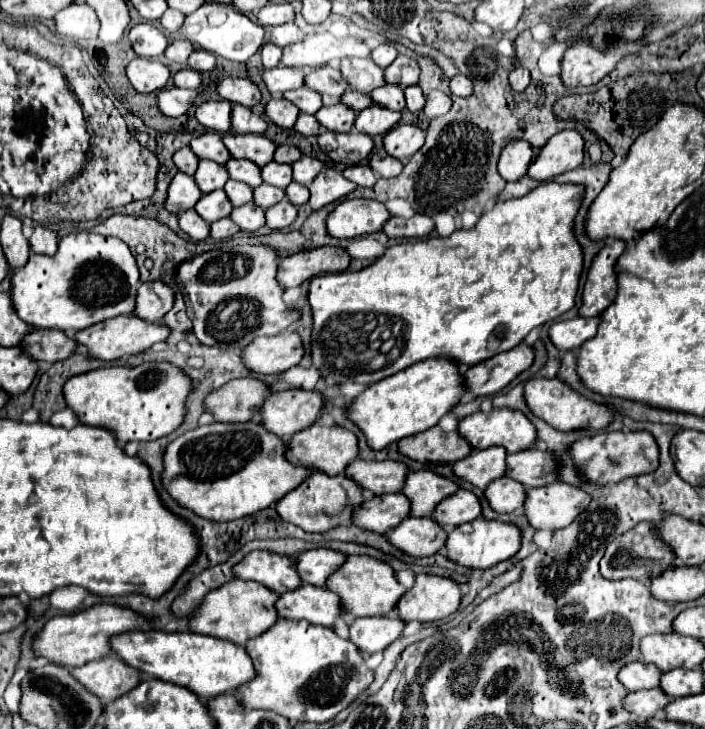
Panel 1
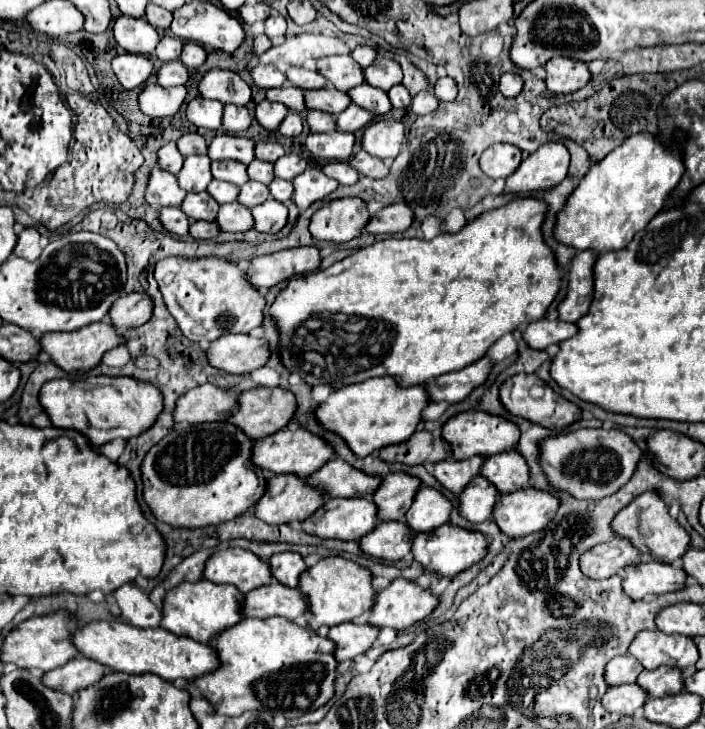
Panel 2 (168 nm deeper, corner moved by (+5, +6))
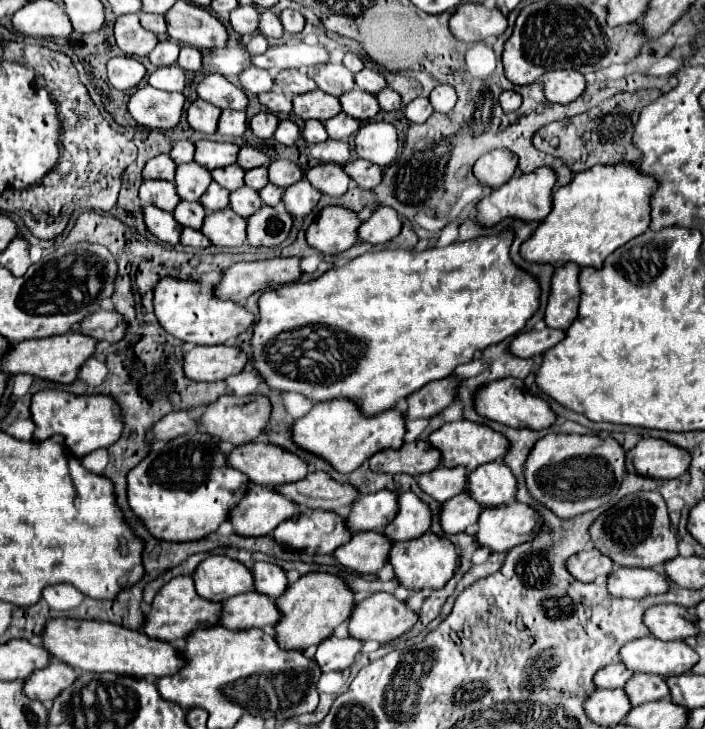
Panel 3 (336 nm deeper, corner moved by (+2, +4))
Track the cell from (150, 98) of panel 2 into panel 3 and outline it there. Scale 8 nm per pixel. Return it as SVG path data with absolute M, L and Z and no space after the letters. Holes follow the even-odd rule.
M143 86L129 96L127 112L147 130L171 130L179 124L185 96L181 92L165 92Z

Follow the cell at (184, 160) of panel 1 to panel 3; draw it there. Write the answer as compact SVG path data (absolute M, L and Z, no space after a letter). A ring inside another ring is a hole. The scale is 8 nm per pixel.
M167 154L151 158L143 168L143 180L169 180L173 182L175 176L175 164L171 164L171 158Z

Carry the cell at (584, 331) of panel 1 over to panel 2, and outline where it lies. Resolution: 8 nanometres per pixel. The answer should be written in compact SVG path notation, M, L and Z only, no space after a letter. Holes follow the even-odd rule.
M542 318L538 322L528 324L528 328L524 330L524 340L536 348L536 350L544 350L550 344L560 344L572 336L576 336L578 326L564 322L564 320L548 320Z

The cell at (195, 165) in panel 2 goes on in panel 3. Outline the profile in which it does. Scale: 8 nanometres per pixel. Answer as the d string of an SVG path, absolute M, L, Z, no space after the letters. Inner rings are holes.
M187 162L177 166L175 186L181 200L199 200L199 196L211 184L211 172L195 162Z

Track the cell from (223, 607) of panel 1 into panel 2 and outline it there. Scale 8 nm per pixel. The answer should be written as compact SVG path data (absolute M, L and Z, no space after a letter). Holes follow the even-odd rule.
M200 580L194 584L184 582L166 594L162 614L162 628L178 636L192 636L194 640L212 644L218 634L244 618L244 594L232 584L214 584L210 580Z

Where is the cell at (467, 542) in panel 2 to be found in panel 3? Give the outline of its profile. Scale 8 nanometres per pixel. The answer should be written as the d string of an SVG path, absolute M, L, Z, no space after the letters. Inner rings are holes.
M423 534L421 538L415 538L415 540L405 540L405 542L395 542L391 546L391 552L389 552L389 558L387 562L393 566L393 572L395 572L395 580L409 588L409 590L423 590L423 588L443 588L449 578L453 576L455 568L457 568L457 550L455 546L447 540L447 538L441 538L441 536L435 536L435 534Z

